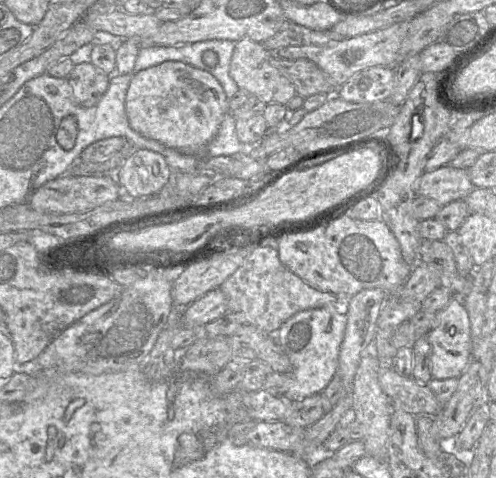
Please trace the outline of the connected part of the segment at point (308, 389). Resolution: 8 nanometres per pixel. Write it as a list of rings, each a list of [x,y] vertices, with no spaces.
[[[343,301],[340,305],[327,305],[322,308],[313,308],[300,311],[285,321],[276,332],[276,340],[288,355],[292,364],[291,375],[293,383],[284,393],[292,402],[298,402],[306,397],[321,393],[336,374],[339,362],[340,346],[344,339],[347,325],[347,315],[343,309]]]

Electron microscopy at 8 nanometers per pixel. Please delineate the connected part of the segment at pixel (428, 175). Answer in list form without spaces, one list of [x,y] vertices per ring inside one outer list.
[[[444,165],[433,171],[426,171],[417,184],[417,195],[422,195],[445,206],[453,201],[464,200],[475,189],[468,169]]]

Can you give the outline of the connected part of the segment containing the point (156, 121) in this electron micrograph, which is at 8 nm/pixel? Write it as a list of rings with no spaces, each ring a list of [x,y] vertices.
[[[166,61],[143,69],[132,76],[125,99],[125,111],[130,127],[140,135],[158,141],[183,153],[205,155],[205,147],[217,134],[229,112],[228,98],[218,80],[209,72],[180,61]]]

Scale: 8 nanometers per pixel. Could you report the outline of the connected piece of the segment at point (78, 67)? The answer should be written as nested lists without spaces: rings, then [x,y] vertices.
[[[91,62],[75,64],[67,77],[73,91],[73,99],[80,106],[94,106],[107,91],[110,76]]]

